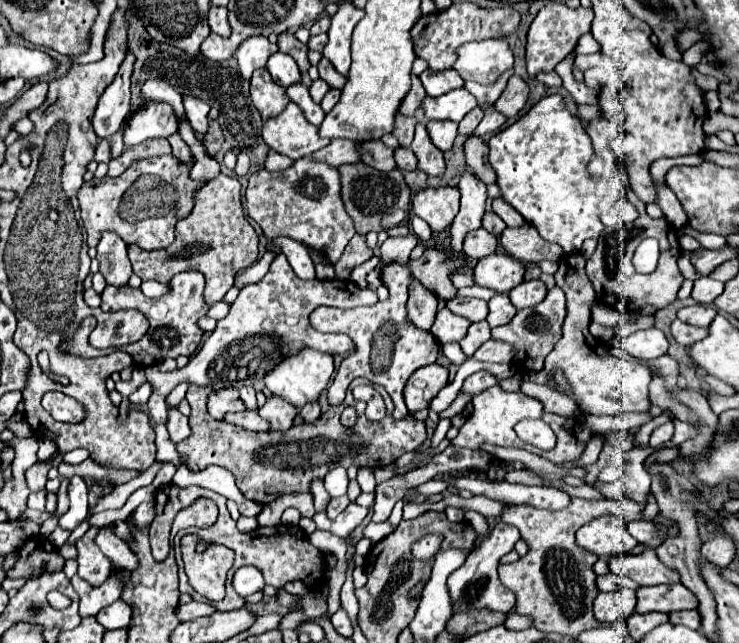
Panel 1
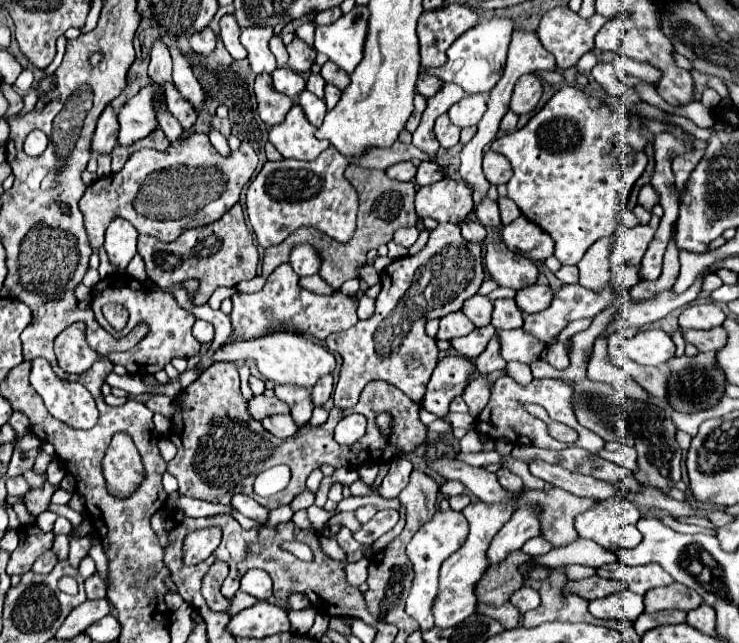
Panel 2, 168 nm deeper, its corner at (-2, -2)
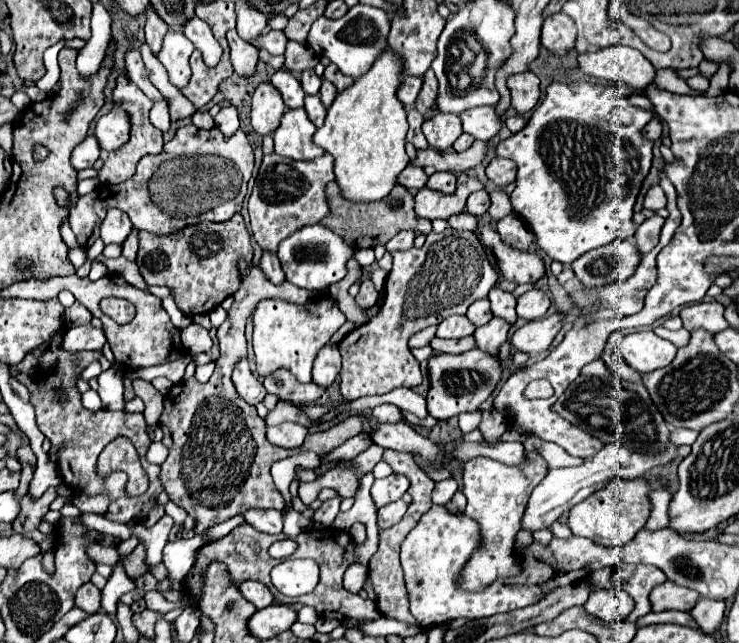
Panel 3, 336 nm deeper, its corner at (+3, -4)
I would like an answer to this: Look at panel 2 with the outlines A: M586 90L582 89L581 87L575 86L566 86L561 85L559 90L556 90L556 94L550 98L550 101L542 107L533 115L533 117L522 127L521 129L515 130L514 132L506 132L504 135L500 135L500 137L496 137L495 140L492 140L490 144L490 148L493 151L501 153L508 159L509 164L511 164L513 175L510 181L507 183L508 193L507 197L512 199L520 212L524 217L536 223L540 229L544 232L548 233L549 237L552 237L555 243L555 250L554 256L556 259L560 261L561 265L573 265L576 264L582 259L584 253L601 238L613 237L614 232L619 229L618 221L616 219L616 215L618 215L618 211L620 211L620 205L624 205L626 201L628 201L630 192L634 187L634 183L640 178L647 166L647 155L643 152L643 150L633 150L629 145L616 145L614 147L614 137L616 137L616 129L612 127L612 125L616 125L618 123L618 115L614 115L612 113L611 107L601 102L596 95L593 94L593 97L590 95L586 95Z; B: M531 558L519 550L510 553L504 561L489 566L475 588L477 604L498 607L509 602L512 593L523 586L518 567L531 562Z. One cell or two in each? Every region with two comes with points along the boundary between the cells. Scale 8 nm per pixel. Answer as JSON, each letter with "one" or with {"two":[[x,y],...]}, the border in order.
{"A":"one","B":"one"}

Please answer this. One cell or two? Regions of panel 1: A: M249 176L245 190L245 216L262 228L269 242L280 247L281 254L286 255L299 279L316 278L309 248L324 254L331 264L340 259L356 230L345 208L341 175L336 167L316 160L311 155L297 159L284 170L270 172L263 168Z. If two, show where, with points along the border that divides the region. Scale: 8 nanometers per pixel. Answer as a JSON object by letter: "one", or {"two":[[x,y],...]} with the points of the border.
{"A":{"two":[[270,241],[273,238],[288,236],[298,240],[308,248]]}}

